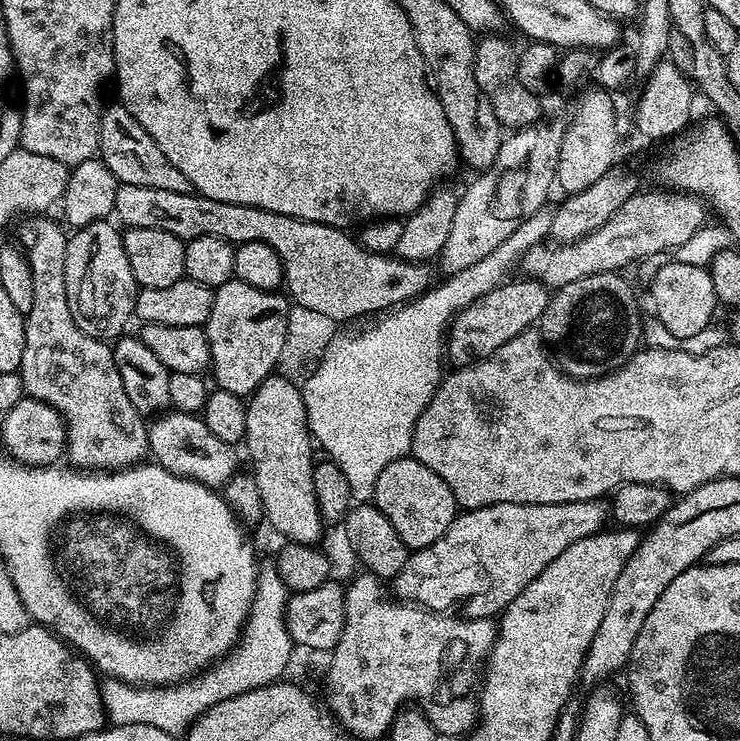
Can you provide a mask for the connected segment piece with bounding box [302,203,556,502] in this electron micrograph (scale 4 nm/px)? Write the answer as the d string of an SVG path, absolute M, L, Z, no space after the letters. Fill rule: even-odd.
M551 203L543 204L522 222L522 226L518 226L518 230L514 230L514 234L510 234L510 238L506 238L506 242L490 250L486 258L474 262L474 266L466 266L466 270L458 270L458 274L453 276L444 276L441 284L439 281L415 300L383 313L361 332L348 332L345 336L336 334L324 349L318 360L320 365L313 370L312 377L302 384L308 431L313 441L319 447L320 444L324 447L323 455L336 463L338 470L342 470L353 501L371 501L376 494L378 474L382 474L390 462L411 453L414 426L422 410L426 410L430 398L434 398L436 387L442 379L440 363L446 360L446 333L453 318L470 306L470 302L482 298L482 294L490 294L490 290L505 283L513 275L512 267L515 264L517 267L523 261L526 250L549 237L555 213Z

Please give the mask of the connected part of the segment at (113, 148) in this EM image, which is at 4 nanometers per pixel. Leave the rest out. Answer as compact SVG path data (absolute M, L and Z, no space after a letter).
M119 102L109 103L100 119L98 156L120 184L150 186L154 190L174 190L186 193L193 191L186 174L182 174L182 170L176 169L167 160L166 154L162 154L162 150L158 150L158 142L154 142L154 138L150 138L150 134L146 134L146 130L142 126L138 126L134 114L130 114L130 110L126 110L124 105Z

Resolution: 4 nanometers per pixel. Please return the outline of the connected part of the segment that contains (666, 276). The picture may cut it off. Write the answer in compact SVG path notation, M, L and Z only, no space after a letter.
M675 258L669 259L669 264L661 263L660 269L654 273L650 287L653 308L651 311L678 342L682 338L690 338L693 334L706 330L706 326L713 323L715 316L712 315L715 314L716 308L718 309L718 301L707 267L690 266L686 262L678 262Z

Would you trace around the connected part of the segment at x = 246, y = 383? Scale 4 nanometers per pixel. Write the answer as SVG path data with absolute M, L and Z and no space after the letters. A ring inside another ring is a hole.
M235 278L215 289L215 294L210 318L203 327L212 355L211 379L216 388L248 398L267 376L277 371L276 363L280 355L285 355L290 300L279 291L258 290Z

